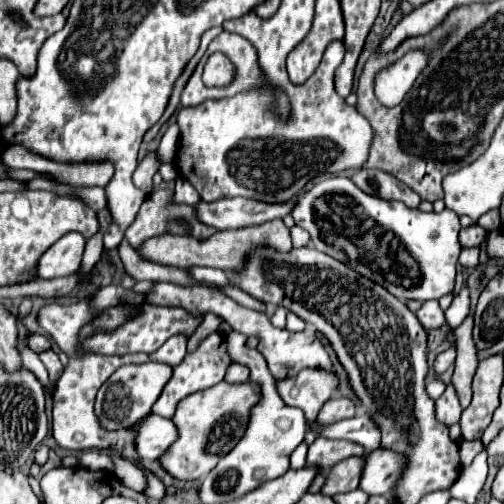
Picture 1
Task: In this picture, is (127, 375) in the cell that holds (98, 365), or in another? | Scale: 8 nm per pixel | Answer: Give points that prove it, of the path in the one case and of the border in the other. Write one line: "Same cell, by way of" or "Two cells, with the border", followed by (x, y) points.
Two cells, with the border (100, 424), (94, 410), (95, 397), (100, 386), (118, 368), (146, 362), (161, 362), (172, 367)

